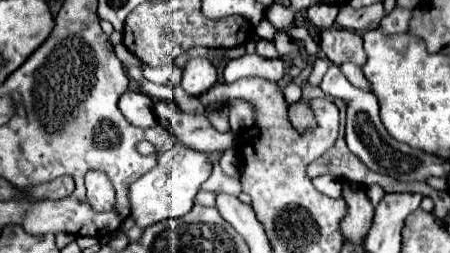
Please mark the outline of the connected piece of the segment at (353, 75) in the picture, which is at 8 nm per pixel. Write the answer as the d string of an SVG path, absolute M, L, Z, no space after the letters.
M346 62L340 66L340 69L345 77L349 79L351 85L355 85L355 87L359 87L359 89L363 89L364 91L371 91L370 83L367 83L361 67L351 62Z

